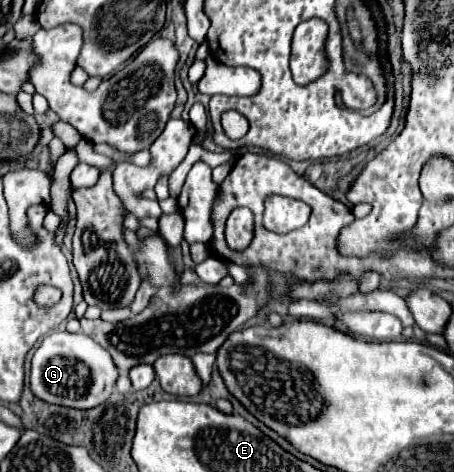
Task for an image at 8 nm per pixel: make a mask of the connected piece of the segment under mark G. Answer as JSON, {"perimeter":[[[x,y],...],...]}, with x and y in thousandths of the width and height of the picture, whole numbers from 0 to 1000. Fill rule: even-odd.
{"perimeter":[[[117,701],[95,718],[90,735],[73,752],[64,816],[77,841],[112,858],[139,858],[161,867],[205,867],[240,845],[253,820],[258,794],[262,786],[244,765],[240,748],[231,748],[231,739],[218,735],[200,714],[183,706]]]}

